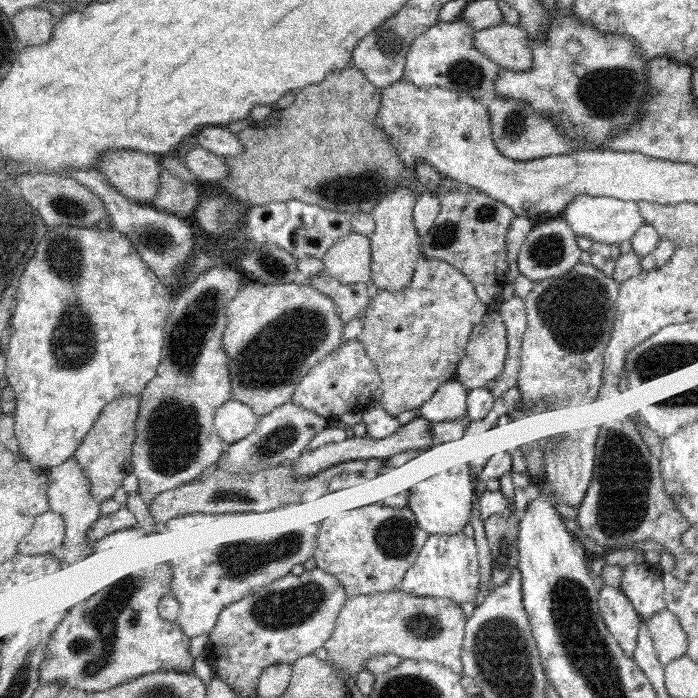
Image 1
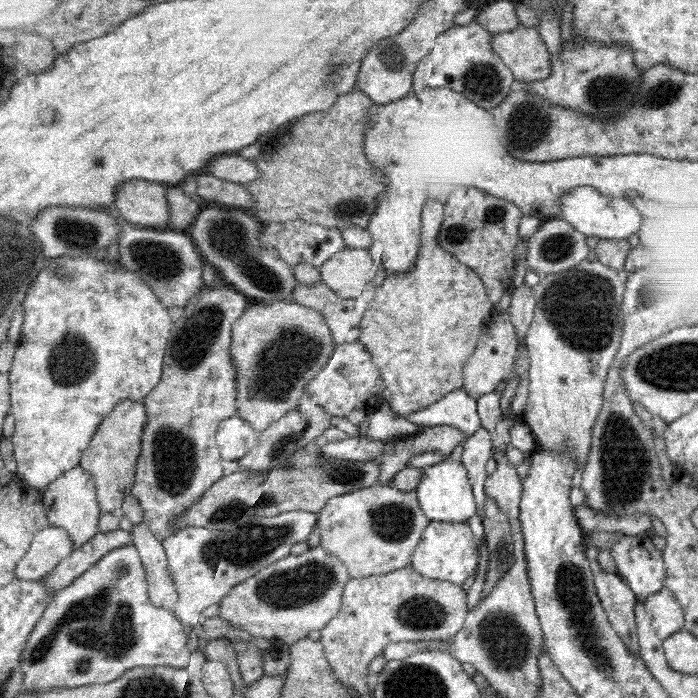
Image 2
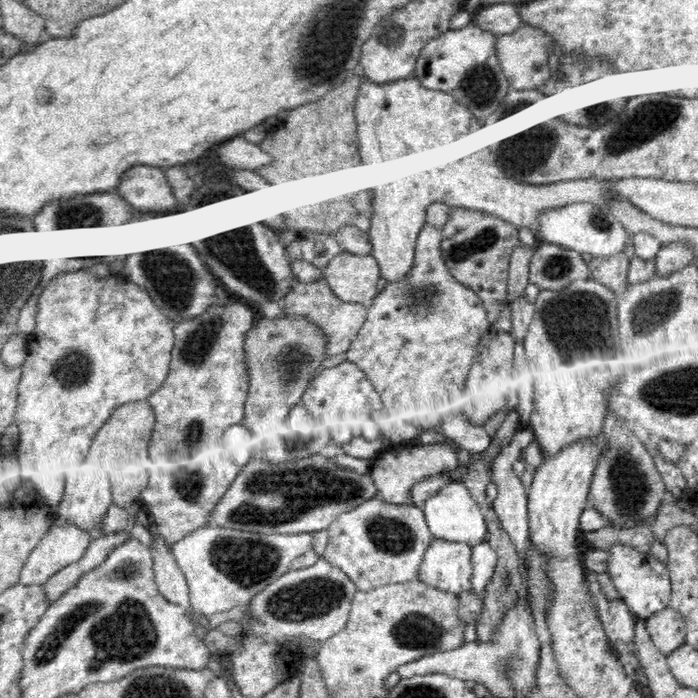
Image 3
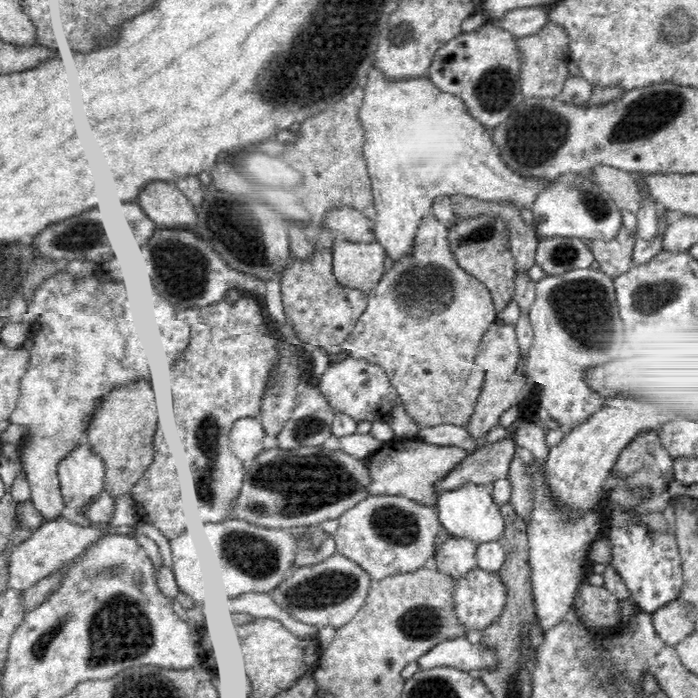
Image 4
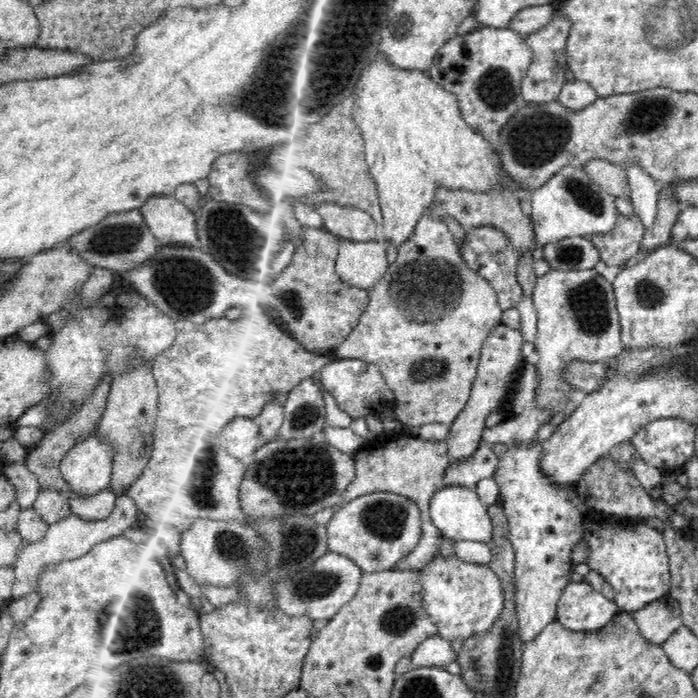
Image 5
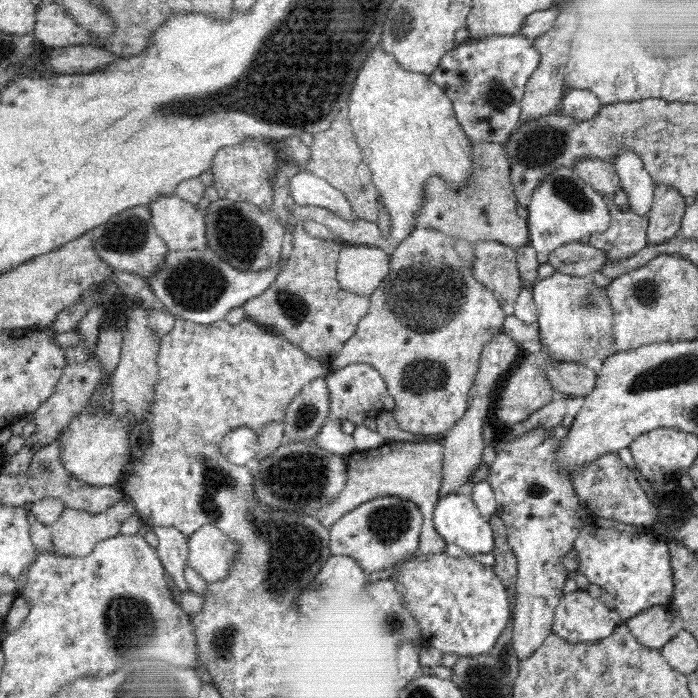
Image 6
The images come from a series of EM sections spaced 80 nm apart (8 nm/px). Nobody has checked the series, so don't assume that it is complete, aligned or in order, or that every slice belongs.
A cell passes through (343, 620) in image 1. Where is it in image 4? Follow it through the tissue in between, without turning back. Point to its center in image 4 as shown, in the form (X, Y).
(405, 617)

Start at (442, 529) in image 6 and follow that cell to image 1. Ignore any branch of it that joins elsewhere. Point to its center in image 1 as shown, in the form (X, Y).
(443, 504)

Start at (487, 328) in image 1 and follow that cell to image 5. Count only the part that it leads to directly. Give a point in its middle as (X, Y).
(501, 359)

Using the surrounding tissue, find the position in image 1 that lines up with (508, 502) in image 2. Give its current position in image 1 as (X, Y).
(509, 520)

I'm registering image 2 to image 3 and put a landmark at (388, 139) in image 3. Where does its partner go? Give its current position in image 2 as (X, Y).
(391, 155)

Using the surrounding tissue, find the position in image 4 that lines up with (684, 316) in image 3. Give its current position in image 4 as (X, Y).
(686, 299)

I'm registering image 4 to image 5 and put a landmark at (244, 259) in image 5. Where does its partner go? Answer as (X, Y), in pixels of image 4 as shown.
(248, 251)

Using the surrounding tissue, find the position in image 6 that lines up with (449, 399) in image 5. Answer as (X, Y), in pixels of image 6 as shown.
(447, 404)

